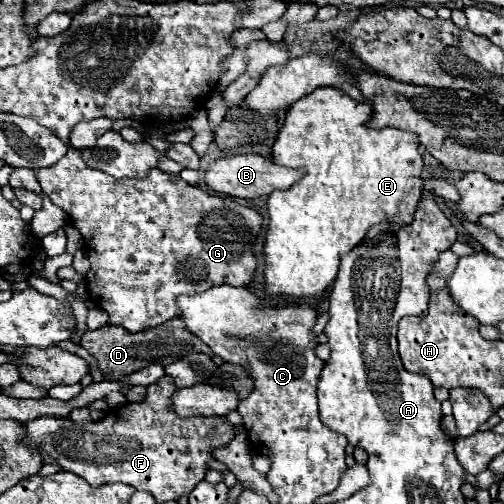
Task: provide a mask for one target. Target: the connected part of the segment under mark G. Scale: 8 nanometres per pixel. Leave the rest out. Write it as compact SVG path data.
M70 148L60 162L38 168L36 178L50 200L68 214L74 228L82 234L84 252L90 260L86 274L88 298L94 306L108 312L108 324L124 326L128 332L140 332L178 316L174 302L178 294L198 294L216 284L246 286L252 280L256 268L252 240L260 232L262 216L232 198L212 196L184 182L178 174L162 172L160 168L152 168L144 178L116 180L100 170L88 168L76 148Z

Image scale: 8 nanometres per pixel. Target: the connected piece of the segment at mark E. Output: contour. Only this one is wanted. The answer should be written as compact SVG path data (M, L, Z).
M336 88L314 90L290 106L284 126L272 146L272 162L290 168L304 168L306 174L288 190L276 190L266 198L270 222L264 240L264 294L268 298L280 298L284 294L310 298L322 294L334 282L342 254L348 254L358 246L368 228L382 222L392 222L396 226L412 222L424 186L424 164L418 152L418 138L416 134L396 128L372 130L362 124L356 126L356 118L370 118L370 114L372 108L368 104L354 102Z

